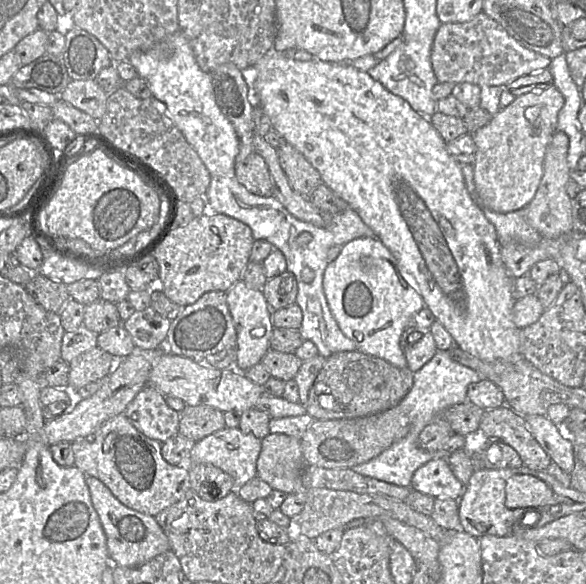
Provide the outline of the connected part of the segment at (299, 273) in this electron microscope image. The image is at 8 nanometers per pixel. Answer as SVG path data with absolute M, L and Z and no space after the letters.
M179 29L167 35L146 51L133 52L127 58L127 61L136 69L138 76L147 81L152 96L166 105L173 123L208 169L210 184L204 197L209 211L216 211L245 223L251 228L255 240L267 240L284 254L287 261L287 270L295 275L298 283L296 302L303 312L303 322L299 332L304 340L311 340L315 343L319 354L325 358L337 352L358 350L356 343L341 331L335 320L324 292L323 281L325 270L330 263L328 261L328 250L332 246L343 246L356 238L376 237L373 230L351 207L341 213L333 214L331 222L326 227L315 226L293 216L273 195L260 196L253 194L237 180L235 176L235 157L239 152L237 134L233 125L217 105L211 77L209 73L202 71L198 66L191 44L182 30Z

